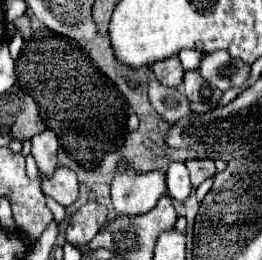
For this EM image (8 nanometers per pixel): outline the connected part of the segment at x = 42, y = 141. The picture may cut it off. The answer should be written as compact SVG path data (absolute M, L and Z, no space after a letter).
M45 130L41 134L35 134L31 138L33 148L31 154L41 170L43 176L53 176L55 168L57 168L57 150L59 150L59 140L55 136L53 130Z

